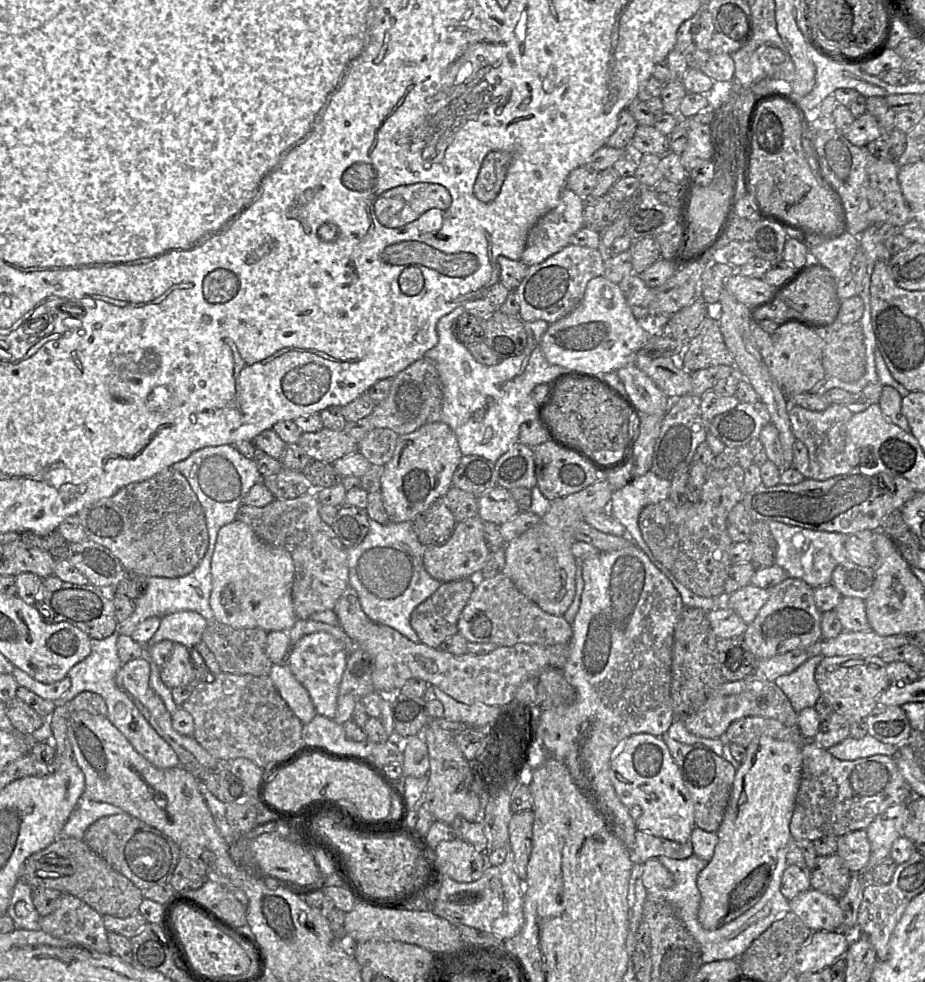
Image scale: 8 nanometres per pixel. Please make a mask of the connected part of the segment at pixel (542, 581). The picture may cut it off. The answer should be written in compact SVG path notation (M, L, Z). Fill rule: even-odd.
M599 478L595 483L577 493L553 500L550 503L549 510L536 526L505 544L505 566L502 572L512 580L523 595L546 613L564 616L571 605L575 595L575 576L577 571L577 559L571 550L575 542L576 525L584 521L585 515L589 512L607 511L611 495L612 489L607 480Z

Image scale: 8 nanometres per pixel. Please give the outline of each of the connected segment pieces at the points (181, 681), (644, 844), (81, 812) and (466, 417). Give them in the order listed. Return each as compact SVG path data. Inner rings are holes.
M174 643L170 659L160 668L160 678L170 689L194 682L195 669L190 660L190 648Z
M638 830L635 834L634 844L629 849L630 859L634 865L643 864L651 858L661 856L672 859L686 859L692 854L693 846L690 840L680 843Z
M80 797L77 806L71 812L60 836L82 839L87 828L99 818L124 813L115 805L97 802Z
M463 306L457 307L438 320L436 325L438 342L425 352L424 357L430 358L436 363L443 393L440 421L446 423L455 433L462 455L480 455L495 463L502 454L518 442L521 424L540 418L539 405L532 398L532 390L539 384L550 384L557 375L567 372L567 370L548 362L541 350L542 336L550 325L544 320L524 323L527 345L519 355L499 360L494 365L479 363L470 354L468 348L457 340L452 331L454 319L464 312Z

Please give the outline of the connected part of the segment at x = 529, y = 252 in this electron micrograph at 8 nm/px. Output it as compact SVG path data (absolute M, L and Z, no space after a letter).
M565 187L557 206L543 215L530 229L520 261L526 266L536 265L569 245L570 238L584 227L584 201Z

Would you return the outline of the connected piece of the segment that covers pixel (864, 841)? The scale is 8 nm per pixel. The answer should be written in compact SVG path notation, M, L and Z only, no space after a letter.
M857 830L837 838L836 854L852 875L861 874L870 858L870 843L866 830Z

